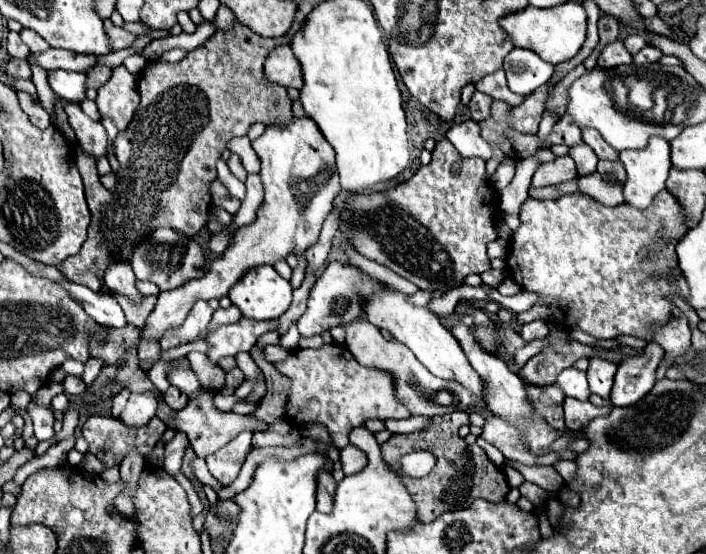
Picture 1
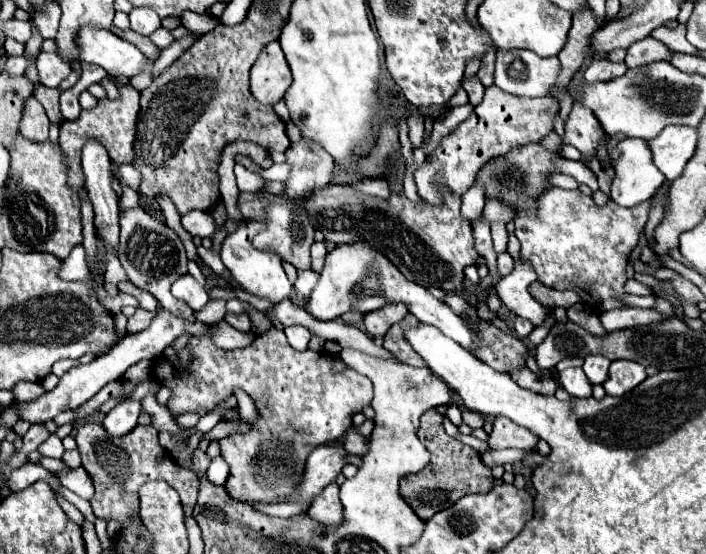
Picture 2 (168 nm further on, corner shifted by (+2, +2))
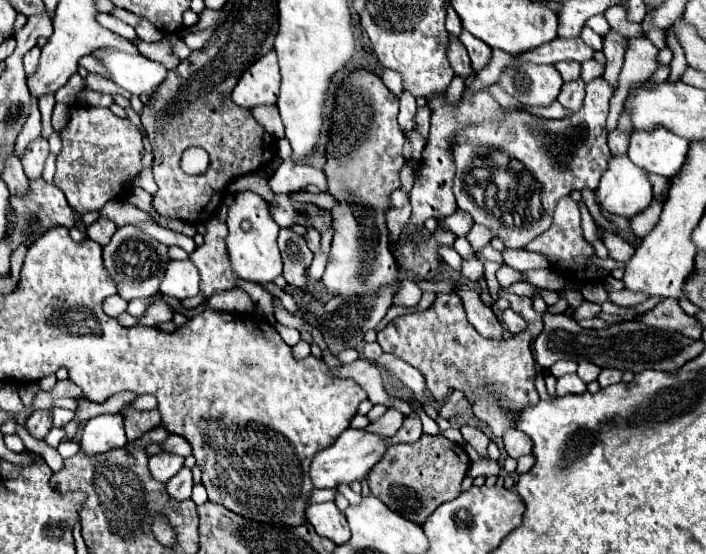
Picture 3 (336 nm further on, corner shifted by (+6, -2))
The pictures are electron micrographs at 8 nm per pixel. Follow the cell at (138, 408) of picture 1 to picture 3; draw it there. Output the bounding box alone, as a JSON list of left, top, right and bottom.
[80,415,128,455]

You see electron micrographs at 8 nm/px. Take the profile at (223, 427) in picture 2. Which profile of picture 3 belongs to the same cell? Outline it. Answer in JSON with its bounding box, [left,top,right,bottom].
[160,435,192,457]

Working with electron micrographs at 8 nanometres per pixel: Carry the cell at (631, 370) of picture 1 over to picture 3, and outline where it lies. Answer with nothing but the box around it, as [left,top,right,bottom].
[598,369,622,387]

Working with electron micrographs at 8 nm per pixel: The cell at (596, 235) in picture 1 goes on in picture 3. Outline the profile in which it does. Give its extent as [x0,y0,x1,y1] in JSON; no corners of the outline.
[524,197,594,281]

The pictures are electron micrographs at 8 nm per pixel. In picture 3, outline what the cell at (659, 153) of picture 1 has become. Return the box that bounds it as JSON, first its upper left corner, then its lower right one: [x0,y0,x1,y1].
[596,155,654,217]

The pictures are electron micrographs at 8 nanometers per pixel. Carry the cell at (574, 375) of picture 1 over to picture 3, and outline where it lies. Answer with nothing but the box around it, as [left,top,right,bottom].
[556,375,586,397]

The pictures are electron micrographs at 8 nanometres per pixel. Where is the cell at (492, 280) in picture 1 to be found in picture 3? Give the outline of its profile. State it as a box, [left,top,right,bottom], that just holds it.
[460,255,484,281]

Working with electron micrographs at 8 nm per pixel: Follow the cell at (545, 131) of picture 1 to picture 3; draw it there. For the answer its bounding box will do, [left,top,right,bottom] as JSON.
[452,77,614,249]

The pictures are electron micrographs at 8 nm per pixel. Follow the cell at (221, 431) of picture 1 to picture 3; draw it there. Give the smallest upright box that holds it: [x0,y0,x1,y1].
[166,467,192,501]

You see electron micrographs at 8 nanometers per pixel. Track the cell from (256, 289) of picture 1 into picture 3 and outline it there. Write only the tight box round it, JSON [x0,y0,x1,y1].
[228,191,282,283]

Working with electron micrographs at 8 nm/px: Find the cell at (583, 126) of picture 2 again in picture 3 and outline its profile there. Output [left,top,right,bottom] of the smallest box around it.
[558,79,584,113]

